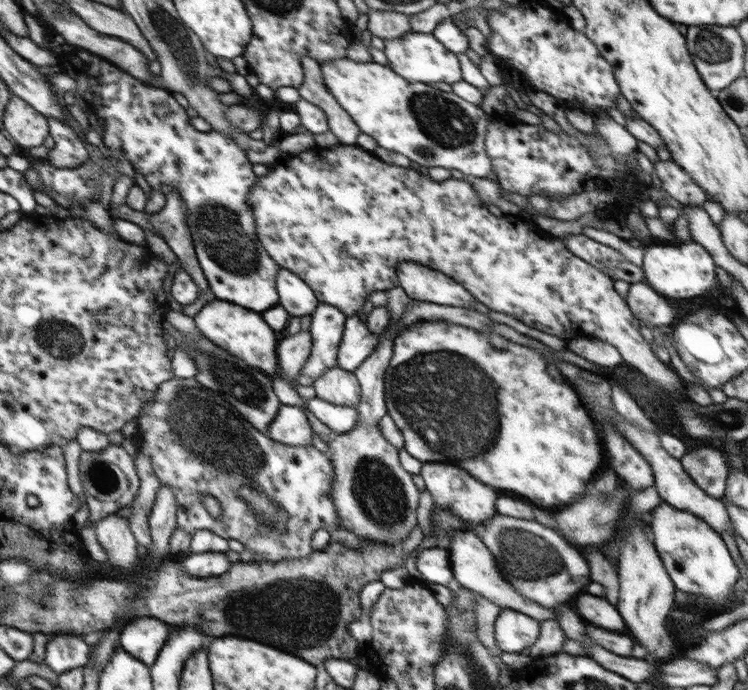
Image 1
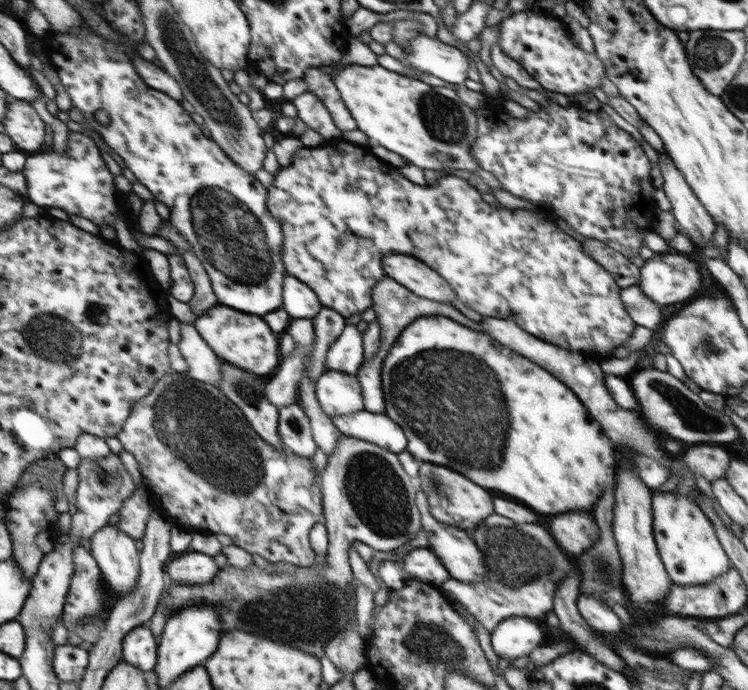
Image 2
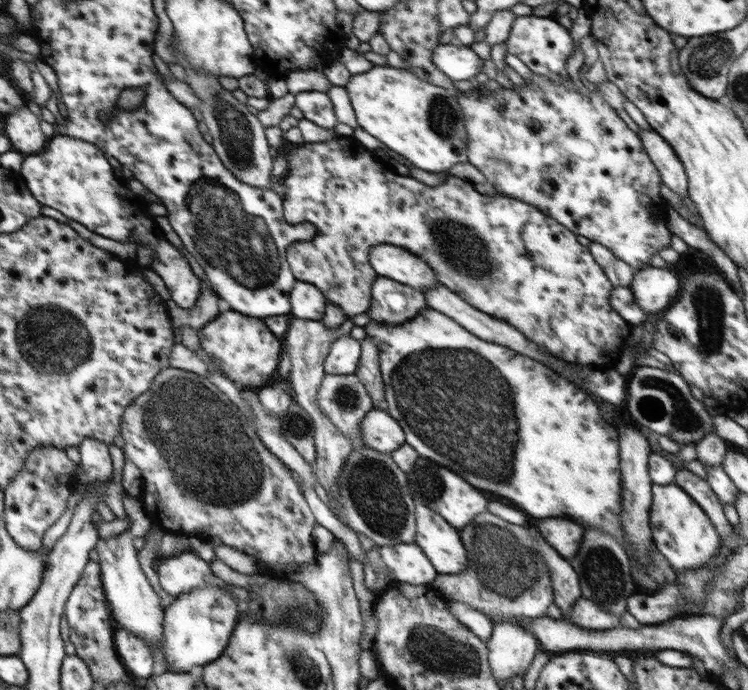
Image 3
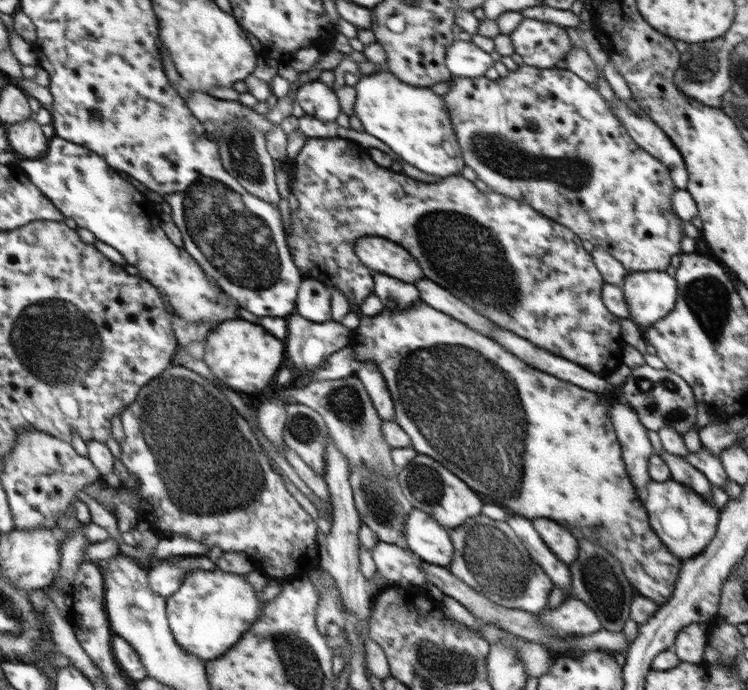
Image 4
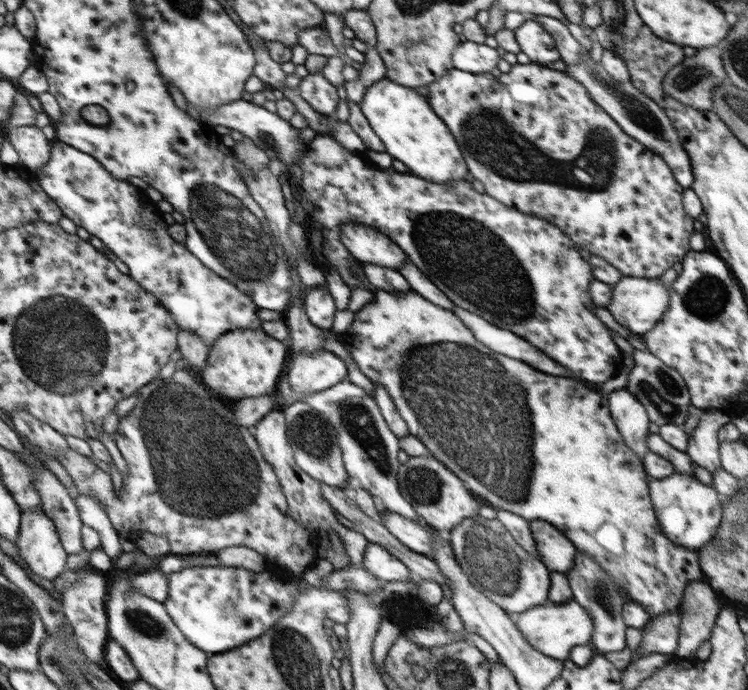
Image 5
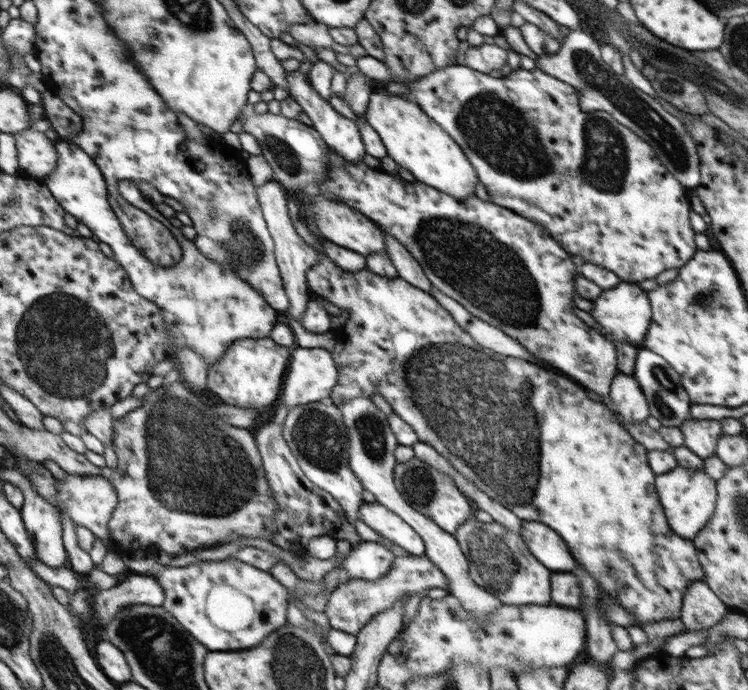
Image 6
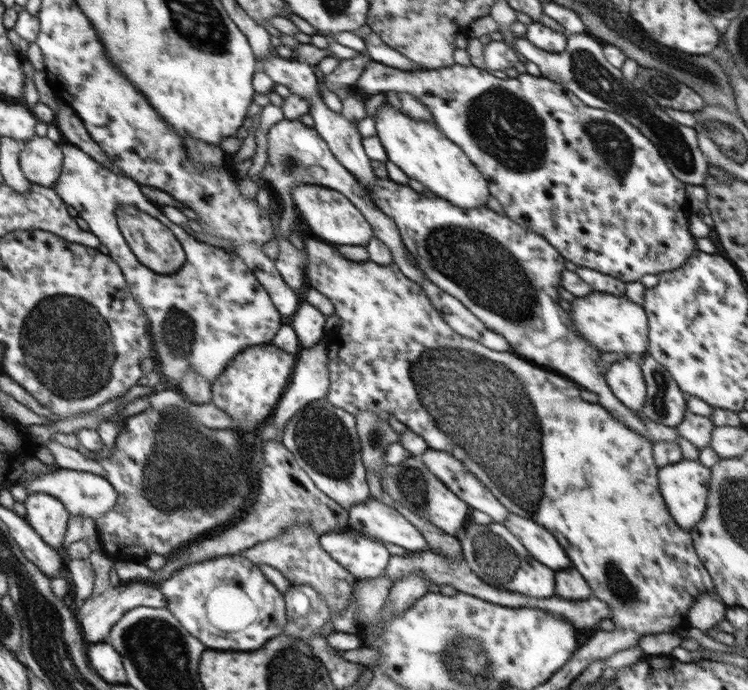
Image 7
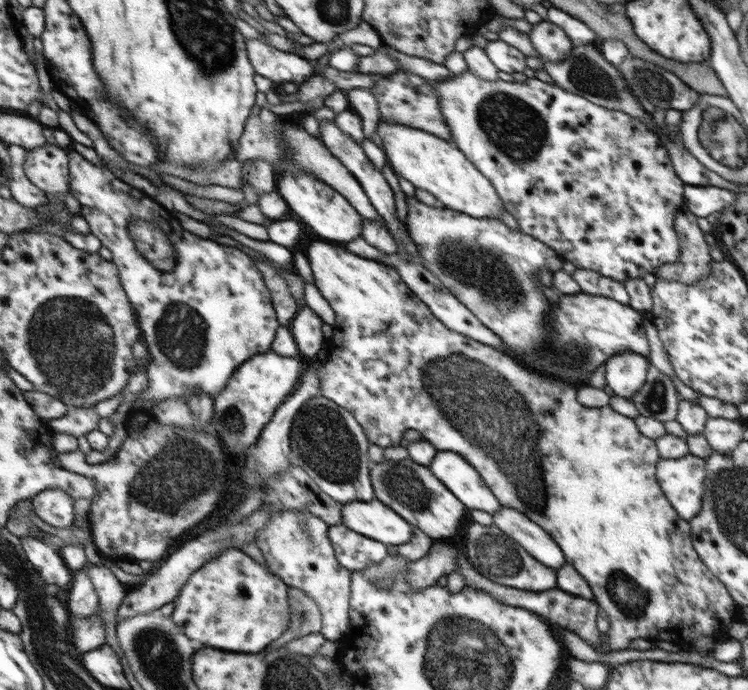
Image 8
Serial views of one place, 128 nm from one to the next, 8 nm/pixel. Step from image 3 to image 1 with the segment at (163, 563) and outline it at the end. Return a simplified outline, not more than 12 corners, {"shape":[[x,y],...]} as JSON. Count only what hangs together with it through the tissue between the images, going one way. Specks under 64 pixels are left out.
{"shape":[[226,553],[184,555],[181,568],[196,577],[224,574],[232,562]]}

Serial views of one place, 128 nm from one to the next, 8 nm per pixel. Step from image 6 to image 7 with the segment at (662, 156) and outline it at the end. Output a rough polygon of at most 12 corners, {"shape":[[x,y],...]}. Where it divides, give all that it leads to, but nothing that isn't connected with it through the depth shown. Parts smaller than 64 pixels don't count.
{"shape":[[567,35],[562,52],[514,46],[590,108],[613,111],[658,148],[678,180],[704,185],[697,133],[648,106],[604,43]]}

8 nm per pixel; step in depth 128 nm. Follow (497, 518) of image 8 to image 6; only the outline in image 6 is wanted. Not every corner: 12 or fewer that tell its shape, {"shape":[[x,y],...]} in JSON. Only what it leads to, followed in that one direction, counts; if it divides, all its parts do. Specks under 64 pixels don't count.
{"shape":[[522,521],[520,535],[551,571],[578,568],[568,545],[550,526]]}

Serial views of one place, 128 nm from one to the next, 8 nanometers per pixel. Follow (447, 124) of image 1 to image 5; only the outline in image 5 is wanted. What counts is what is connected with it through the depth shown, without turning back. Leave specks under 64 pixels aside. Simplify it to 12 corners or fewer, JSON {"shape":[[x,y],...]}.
{"shape":[[383,78],[359,106],[412,174],[471,179],[426,96]]}

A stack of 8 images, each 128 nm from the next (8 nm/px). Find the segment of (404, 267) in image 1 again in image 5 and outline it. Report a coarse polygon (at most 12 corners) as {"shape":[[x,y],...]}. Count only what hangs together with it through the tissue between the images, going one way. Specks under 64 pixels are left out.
{"shape":[[350,221],[340,242],[361,264],[399,272],[407,254],[375,228]]}

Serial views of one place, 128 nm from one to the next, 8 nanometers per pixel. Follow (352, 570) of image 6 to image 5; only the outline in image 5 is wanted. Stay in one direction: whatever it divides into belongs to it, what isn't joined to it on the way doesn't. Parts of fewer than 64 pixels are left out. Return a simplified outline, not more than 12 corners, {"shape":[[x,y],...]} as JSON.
{"shape":[[369,543],[363,569],[380,582],[404,582],[411,570]]}

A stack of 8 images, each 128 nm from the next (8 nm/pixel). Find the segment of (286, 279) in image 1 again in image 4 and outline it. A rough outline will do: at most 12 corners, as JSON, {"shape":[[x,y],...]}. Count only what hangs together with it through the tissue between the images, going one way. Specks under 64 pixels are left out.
{"shape":[[304,278],[295,312],[312,322],[332,321],[330,288]]}

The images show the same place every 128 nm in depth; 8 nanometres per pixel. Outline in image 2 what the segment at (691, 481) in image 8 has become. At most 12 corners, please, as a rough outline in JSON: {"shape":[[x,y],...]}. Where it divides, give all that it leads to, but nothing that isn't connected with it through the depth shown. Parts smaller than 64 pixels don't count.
{"shape":[[656,491],[653,535],[676,586],[706,586],[731,560],[702,509]]}

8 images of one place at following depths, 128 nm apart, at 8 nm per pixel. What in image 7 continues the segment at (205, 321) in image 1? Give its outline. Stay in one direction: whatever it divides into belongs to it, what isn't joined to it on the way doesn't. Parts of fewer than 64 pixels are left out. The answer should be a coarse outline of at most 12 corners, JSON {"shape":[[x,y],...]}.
{"shape":[[271,343],[237,354],[211,402],[250,432],[272,416],[296,361]]}

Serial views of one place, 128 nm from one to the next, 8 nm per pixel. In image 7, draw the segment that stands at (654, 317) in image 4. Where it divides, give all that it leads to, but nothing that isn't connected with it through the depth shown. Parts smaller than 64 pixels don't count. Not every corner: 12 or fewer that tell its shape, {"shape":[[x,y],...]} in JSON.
{"shape":[[627,294],[574,298],[571,321],[601,352],[644,356],[649,324]]}

